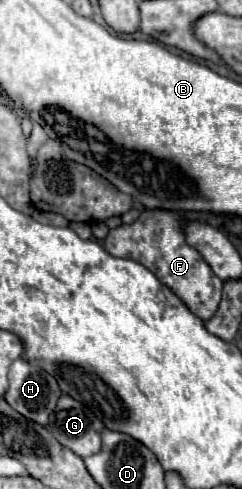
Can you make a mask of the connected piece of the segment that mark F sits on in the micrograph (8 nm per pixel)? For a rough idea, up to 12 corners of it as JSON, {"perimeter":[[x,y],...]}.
{"perimeter":[[142,211],[104,249],[148,267],[198,319],[216,313],[220,279],[184,241],[182,219]]}

